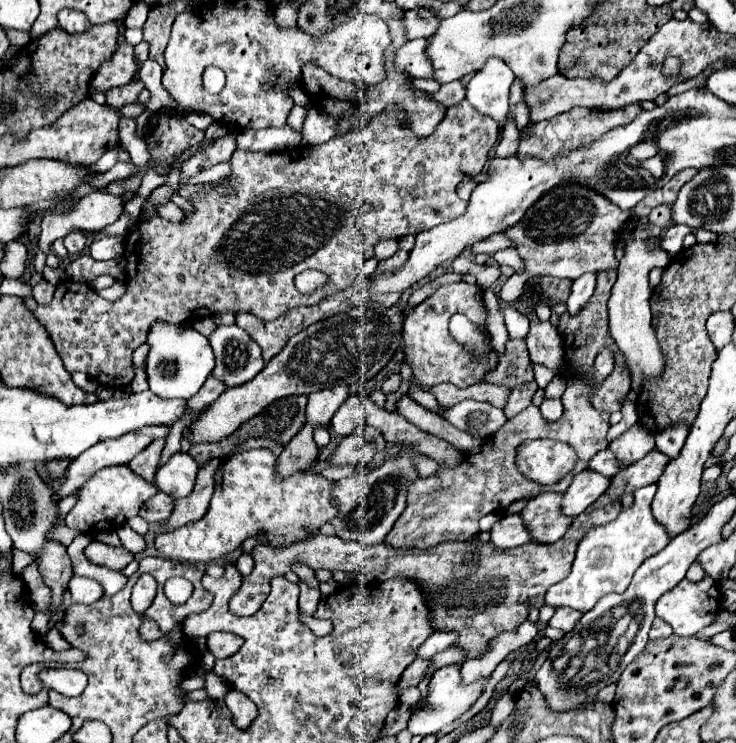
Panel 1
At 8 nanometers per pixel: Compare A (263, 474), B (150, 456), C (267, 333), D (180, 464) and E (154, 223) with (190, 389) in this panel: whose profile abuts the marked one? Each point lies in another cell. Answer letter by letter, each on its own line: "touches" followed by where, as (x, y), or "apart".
A: apart
B: apart
C: apart
D: apart
E: touches (164, 322)

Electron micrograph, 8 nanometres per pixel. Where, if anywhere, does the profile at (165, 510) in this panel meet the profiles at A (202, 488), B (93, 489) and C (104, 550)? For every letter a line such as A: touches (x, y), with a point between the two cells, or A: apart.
A: touches (171, 512)
B: touches (145, 501)
C: apart

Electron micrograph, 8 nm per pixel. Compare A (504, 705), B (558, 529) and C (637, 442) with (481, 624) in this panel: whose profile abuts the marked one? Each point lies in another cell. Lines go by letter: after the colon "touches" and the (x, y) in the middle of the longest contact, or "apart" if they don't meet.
A: apart
B: touches (554, 541)
C: touches (638, 459)

